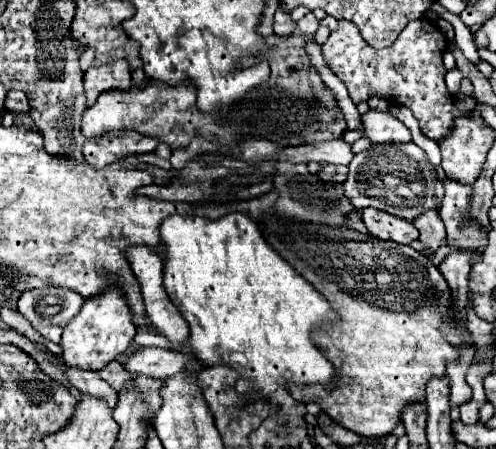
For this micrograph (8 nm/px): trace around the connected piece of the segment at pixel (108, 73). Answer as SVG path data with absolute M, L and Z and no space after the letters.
M112 61L104 65L94 65L84 75L84 91L88 97L88 107L98 99L100 93L108 89L130 89L130 65L128 61Z

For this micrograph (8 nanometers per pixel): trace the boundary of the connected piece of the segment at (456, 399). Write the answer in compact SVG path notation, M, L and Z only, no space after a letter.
M468 347L466 351L462 351L460 361L452 365L452 371L450 371L450 405L452 407L458 407L472 397L472 391L464 381L464 375L468 371L468 365L472 363L472 357L474 357L474 347Z

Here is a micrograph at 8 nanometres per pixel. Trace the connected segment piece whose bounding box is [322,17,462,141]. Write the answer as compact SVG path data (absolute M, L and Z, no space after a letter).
M412 19L400 37L386 49L372 49L364 43L358 27L352 21L338 21L336 31L330 33L322 45L322 53L330 69L348 87L350 99L358 105L368 101L372 95L384 97L390 105L408 107L420 121L420 129L426 137L440 141L448 135L452 121L462 113L454 105L454 97L446 91L442 55L448 49L448 39L440 27L428 19Z

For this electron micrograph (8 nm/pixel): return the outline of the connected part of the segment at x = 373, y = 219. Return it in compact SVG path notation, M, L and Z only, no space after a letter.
M374 207L362 209L362 221L364 221L366 229L372 235L376 235L378 239L390 239L400 245L410 245L420 235L410 221L390 215L386 211L374 209Z

